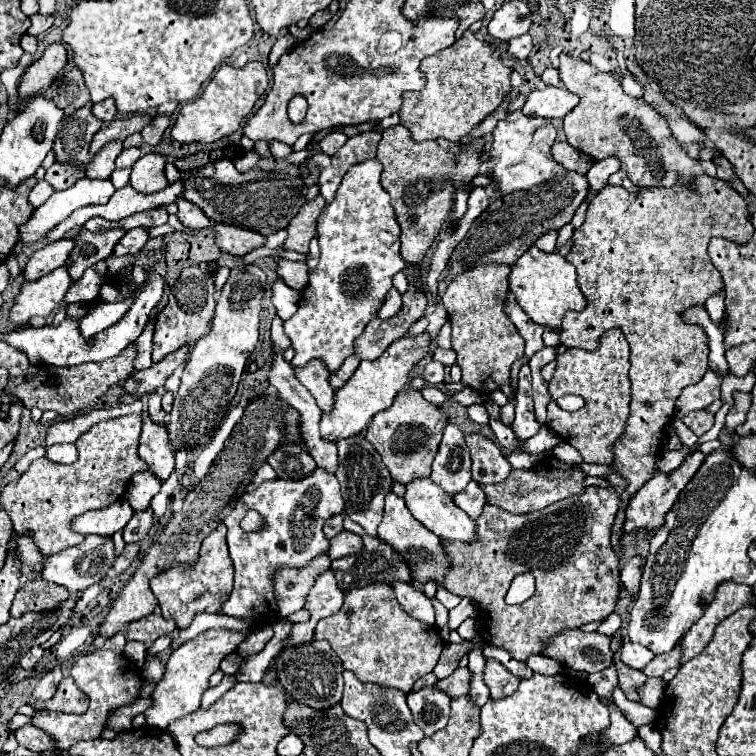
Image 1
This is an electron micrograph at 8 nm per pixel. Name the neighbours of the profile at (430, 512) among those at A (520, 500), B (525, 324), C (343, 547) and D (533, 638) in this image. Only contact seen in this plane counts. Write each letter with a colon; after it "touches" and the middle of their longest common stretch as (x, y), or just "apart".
A: apart
B: apart
C: apart
D: touches (463, 541)

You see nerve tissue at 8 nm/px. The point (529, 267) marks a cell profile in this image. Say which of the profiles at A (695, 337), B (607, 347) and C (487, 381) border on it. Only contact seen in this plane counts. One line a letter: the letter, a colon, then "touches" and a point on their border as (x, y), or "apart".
A: touches (579, 289)
B: apart
C: touches (508, 278)

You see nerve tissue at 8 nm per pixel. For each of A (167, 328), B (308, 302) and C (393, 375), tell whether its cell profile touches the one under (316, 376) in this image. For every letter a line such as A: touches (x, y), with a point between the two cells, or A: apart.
A: apart
B: touches (317, 361)
C: touches (334, 404)

